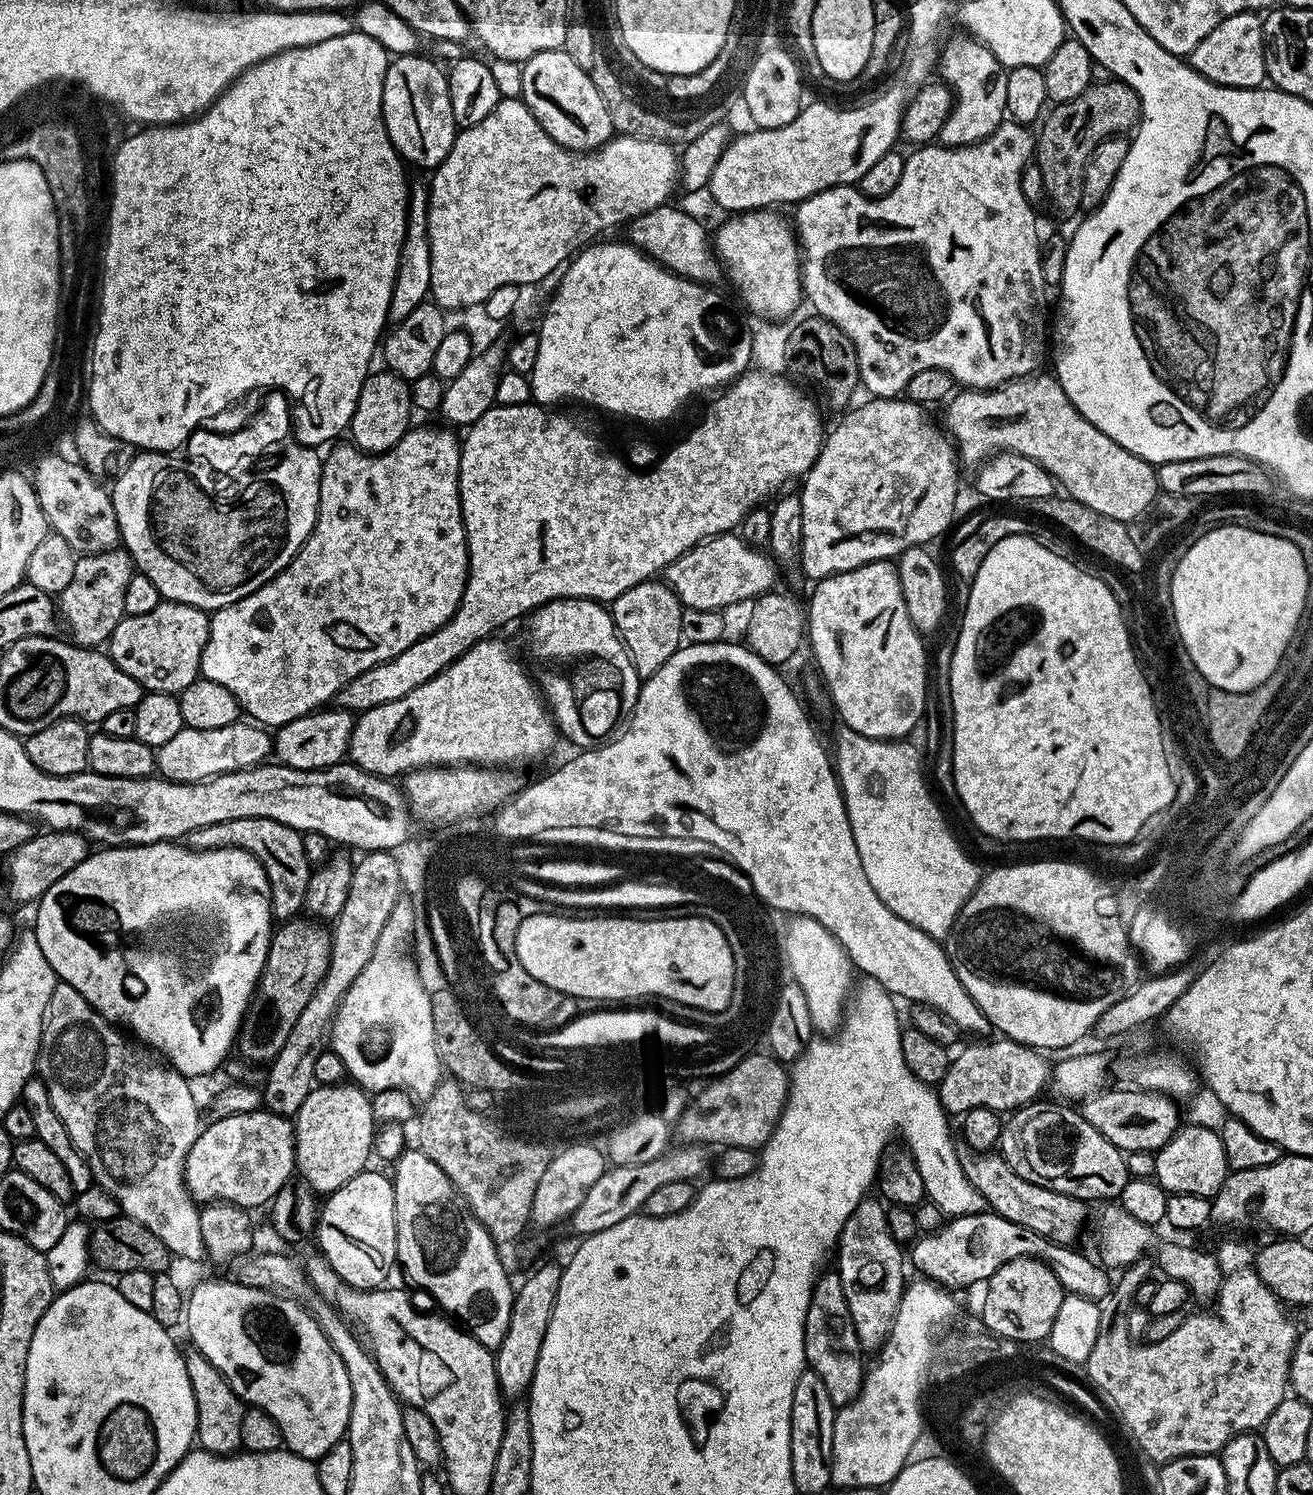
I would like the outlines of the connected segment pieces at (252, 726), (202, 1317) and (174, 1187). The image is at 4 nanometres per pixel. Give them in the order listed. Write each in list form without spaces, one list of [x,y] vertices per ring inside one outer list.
[[[244,723],[221,726],[218,730],[183,728],[181,732],[174,734],[174,738],[170,738],[170,742],[166,742],[166,746],[155,749],[155,771],[165,780],[193,784],[218,774],[254,768],[257,764],[265,763],[274,752],[273,737],[255,723]]]
[[[204,1278],[200,1280],[196,1288],[193,1289],[187,1297],[186,1326],[187,1322],[188,1336],[192,1339],[191,1347],[195,1349],[195,1351],[203,1354],[203,1356],[220,1371],[226,1378],[226,1382],[230,1382],[234,1394],[238,1394],[245,1405],[260,1408],[277,1423],[277,1426],[281,1428],[283,1443],[286,1445],[287,1451],[295,1452],[296,1455],[315,1462],[326,1454],[326,1450],[330,1450],[330,1446],[334,1446],[338,1441],[345,1439],[348,1431],[348,1423],[350,1422],[350,1406],[352,1405],[350,1377],[346,1374],[346,1366],[342,1366],[342,1358],[338,1358],[334,1346],[330,1346],[326,1334],[320,1329],[319,1320],[308,1311],[307,1307],[305,1307],[301,1301],[294,1300],[287,1294],[267,1292],[261,1288],[255,1288],[254,1286],[238,1284],[232,1278],[218,1281]]]
[[[57,983],[44,1011],[36,1072],[50,1094],[54,1114],[62,1118],[66,1134],[70,1134],[74,1146],[90,1166],[93,1181],[116,1200],[119,1211],[158,1234],[173,1257],[203,1261],[206,1253],[199,1225],[201,1209],[184,1186],[184,1163],[190,1146],[194,1146],[202,1131],[200,1108],[185,1077],[157,1059],[147,1047],[136,1042],[127,1044],[123,1035],[105,1016],[94,1011],[74,986]]]

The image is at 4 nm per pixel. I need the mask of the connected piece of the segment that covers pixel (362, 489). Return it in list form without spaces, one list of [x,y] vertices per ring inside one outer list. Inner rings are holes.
[[[416,426],[409,427],[405,432],[403,438],[397,442],[387,452],[377,452],[375,454],[369,454],[357,448],[355,444],[351,442],[345,442],[345,444],[337,443],[329,456],[325,455],[322,460],[322,467],[320,470],[320,505],[316,511],[316,521],[312,527],[312,532],[306,538],[306,542],[301,548],[296,551],[296,557],[285,566],[279,574],[270,582],[266,582],[261,588],[254,594],[250,594],[246,598],[242,598],[238,602],[234,602],[230,606],[225,608],[217,608],[215,612],[211,613],[208,621],[208,637],[206,638],[206,646],[202,650],[202,662],[200,663],[200,676],[203,679],[210,682],[218,682],[218,686],[226,686],[226,690],[230,690],[230,694],[236,696],[237,702],[239,702],[241,709],[245,713],[248,712],[253,721],[257,725],[263,726],[268,730],[275,730],[283,726],[283,724],[289,724],[294,722],[298,718],[302,718],[307,712],[314,712],[325,707],[324,704],[327,700],[331,701],[335,697],[336,693],[344,689],[346,685],[350,683],[354,678],[358,678],[358,674],[362,674],[362,670],[370,670],[370,666],[378,666],[382,662],[387,660],[393,660],[398,654],[402,654],[402,650],[406,650],[410,646],[414,646],[414,642],[418,642],[423,636],[429,636],[430,633],[436,632],[442,627],[448,619],[456,613],[456,607],[460,604],[460,599],[464,593],[464,587],[468,581],[468,542],[467,534],[464,533],[463,524],[463,512],[460,509],[459,498],[459,458],[461,448],[461,437],[455,436],[453,429],[448,426],[444,428],[416,428]]]

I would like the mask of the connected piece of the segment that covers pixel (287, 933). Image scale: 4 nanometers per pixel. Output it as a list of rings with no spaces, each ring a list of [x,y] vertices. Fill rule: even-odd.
[[[311,918],[300,919],[283,921],[273,931],[264,973],[256,984],[252,1003],[244,1011],[244,1021],[240,1023],[240,1035],[236,1037],[235,1047],[238,1052],[240,1048],[241,1054],[248,1059],[245,1061],[256,1066],[267,1065],[282,1050],[298,1016],[327,971],[332,940],[329,929]]]

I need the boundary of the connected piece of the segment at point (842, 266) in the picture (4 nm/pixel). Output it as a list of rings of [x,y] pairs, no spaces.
[[[1005,119],[1003,124],[998,125],[994,130],[994,134],[990,134],[984,140],[978,141],[976,144],[967,144],[961,148],[949,148],[947,146],[920,146],[915,149],[913,156],[909,155],[904,162],[902,170],[902,178],[898,178],[898,186],[894,186],[894,190],[890,190],[890,194],[885,196],[866,196],[860,191],[859,187],[843,184],[837,188],[827,188],[818,194],[814,194],[810,198],[801,200],[795,205],[796,220],[794,216],[794,231],[798,237],[798,243],[802,253],[802,275],[804,278],[804,296],[813,304],[815,315],[825,316],[830,322],[834,322],[846,335],[850,338],[850,342],[854,342],[854,350],[858,354],[858,366],[860,367],[860,382],[863,391],[868,391],[867,395],[872,398],[896,398],[903,393],[906,382],[910,382],[910,378],[914,378],[914,374],[918,374],[921,370],[946,370],[946,374],[950,374],[953,381],[957,385],[963,386],[968,390],[983,390],[985,388],[997,388],[1000,384],[1005,384],[1011,380],[1017,380],[1019,376],[1031,376],[1037,371],[1036,368],[1044,360],[1044,352],[1049,351],[1050,344],[1050,304],[1048,308],[1048,296],[1046,293],[1046,285],[1042,274],[1041,260],[1041,243],[1042,236],[1036,233],[1036,216],[1033,205],[1029,204],[1028,196],[1022,190],[1020,185],[1020,175],[1024,173],[1030,161],[1034,156],[1034,132],[1027,124],[1017,124],[1015,120]]]

